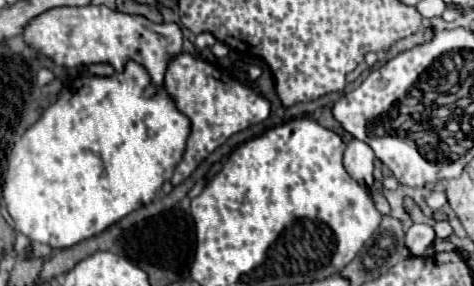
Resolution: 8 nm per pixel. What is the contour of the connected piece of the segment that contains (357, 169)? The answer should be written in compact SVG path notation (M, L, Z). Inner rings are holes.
M350 140L344 154L344 166L346 172L362 186L370 188L374 184L372 172L374 172L374 152L366 142Z

